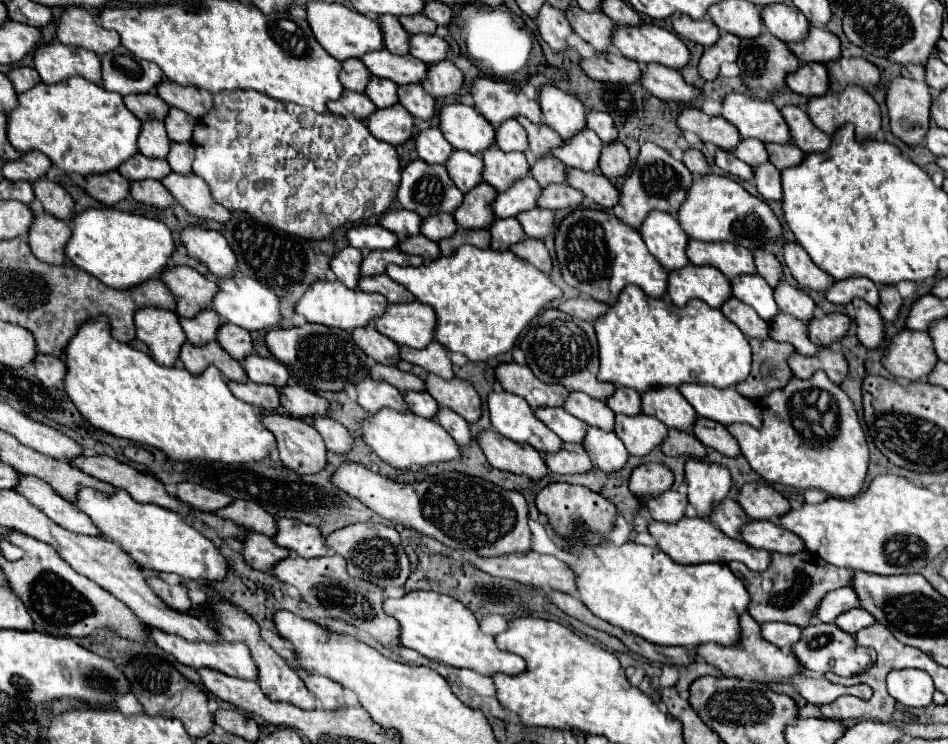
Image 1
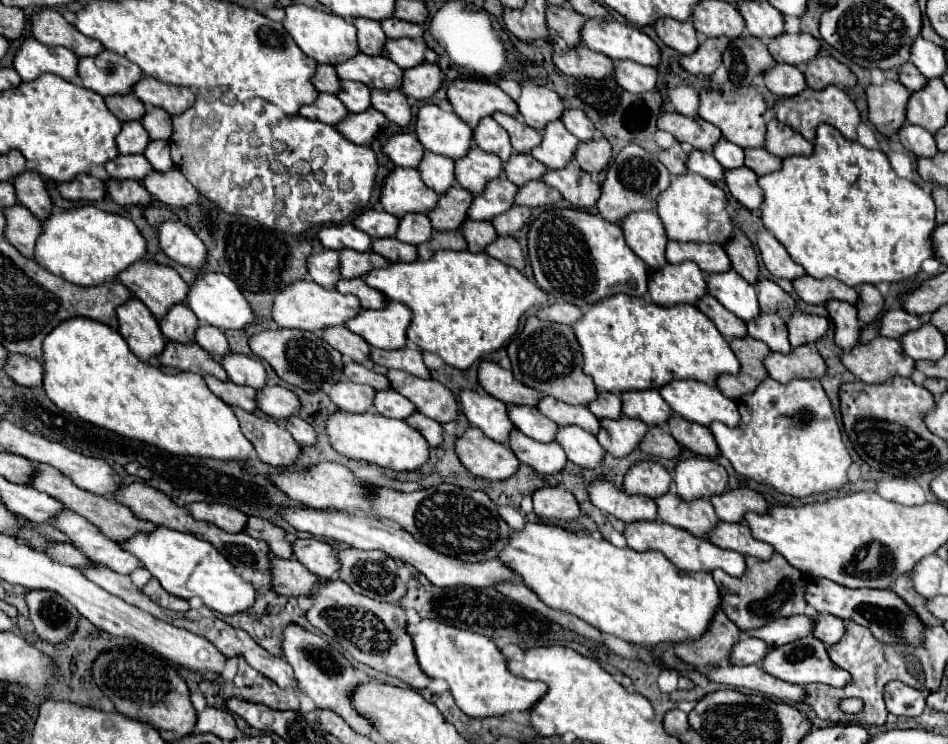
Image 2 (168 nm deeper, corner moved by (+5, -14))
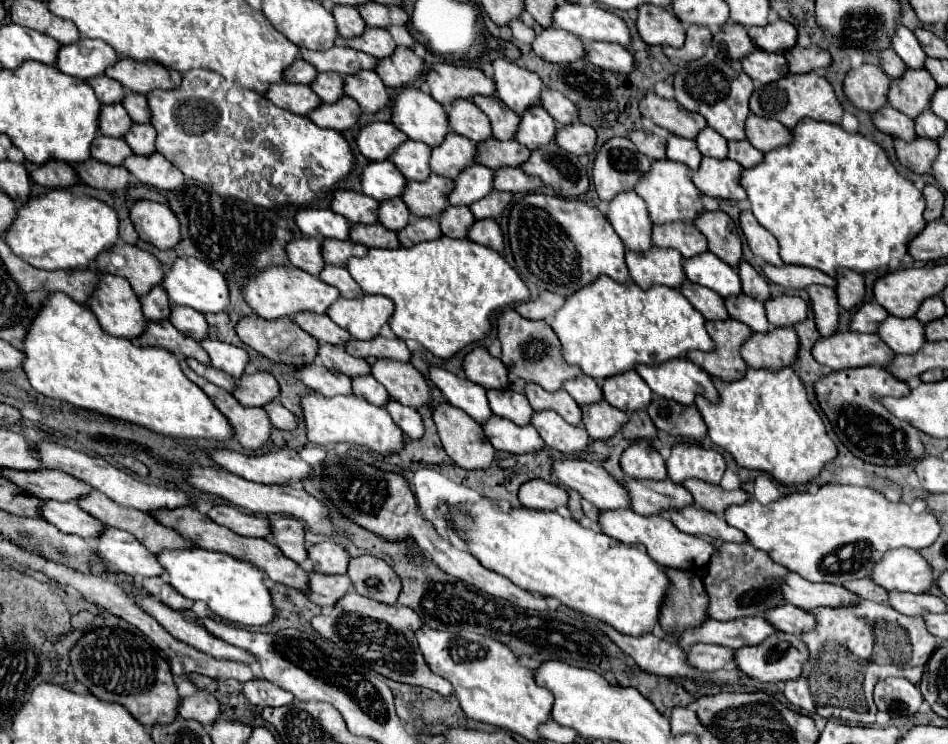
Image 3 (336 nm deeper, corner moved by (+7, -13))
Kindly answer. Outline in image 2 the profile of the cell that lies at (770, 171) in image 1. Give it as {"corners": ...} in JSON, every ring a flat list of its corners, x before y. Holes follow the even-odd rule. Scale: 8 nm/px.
{"corners":[[746,166,736,170,724,170,724,182,730,194,750,210,756,210,762,206,762,190,758,190,756,178,758,176]]}

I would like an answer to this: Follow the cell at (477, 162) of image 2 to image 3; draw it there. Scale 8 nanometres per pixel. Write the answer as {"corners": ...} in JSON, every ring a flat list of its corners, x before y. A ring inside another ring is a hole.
{"corners":[[448,133,444,143,432,149,430,167,436,175,442,175,454,181,468,165,476,163,476,153,478,149,472,141,456,133]]}

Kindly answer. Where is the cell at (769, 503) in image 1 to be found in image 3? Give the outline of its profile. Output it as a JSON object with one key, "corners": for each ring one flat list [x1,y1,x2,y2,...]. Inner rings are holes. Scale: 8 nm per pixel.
{"corners":[[684,481,684,487,694,495,694,501,712,513,724,513,730,505,740,505,750,499,744,489,726,491,720,485,708,485,706,481]]}

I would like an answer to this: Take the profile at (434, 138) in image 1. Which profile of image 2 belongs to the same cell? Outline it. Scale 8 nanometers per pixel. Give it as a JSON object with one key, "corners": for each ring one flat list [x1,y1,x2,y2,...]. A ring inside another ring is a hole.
{"corners":[[398,132,388,136,382,142,382,152,396,164,404,168,418,168,418,162,424,154,422,144,410,132]]}

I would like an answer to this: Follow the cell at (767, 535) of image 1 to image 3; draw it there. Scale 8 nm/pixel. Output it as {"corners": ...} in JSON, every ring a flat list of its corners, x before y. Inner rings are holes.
{"corners":[[686,507,680,511,672,511,670,513,670,521,684,533,708,539,708,541,724,541,724,543,732,543,732,541,748,541,744,537,744,533,740,533,736,527,728,525,722,515,718,517,716,513,710,513,706,509,698,509,698,507]]}

